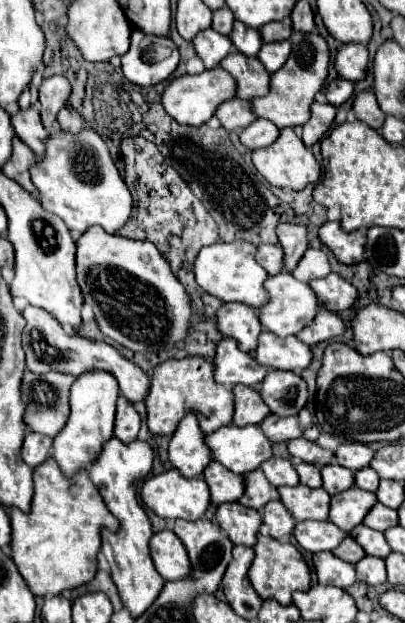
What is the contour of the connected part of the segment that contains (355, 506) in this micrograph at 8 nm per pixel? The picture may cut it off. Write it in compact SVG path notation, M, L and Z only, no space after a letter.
M348 489L346 493L338 493L332 497L330 507L330 521L336 523L340 529L352 531L356 525L364 521L364 517L370 513L370 509L376 503L376 495L364 489Z

